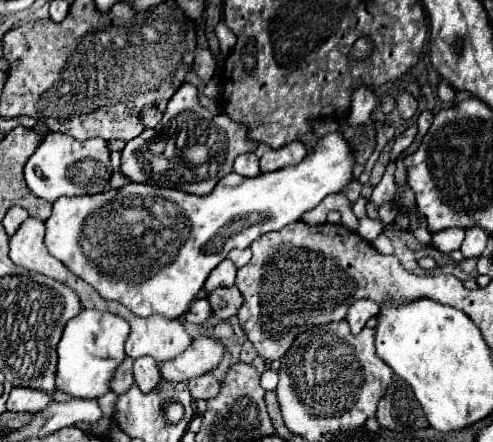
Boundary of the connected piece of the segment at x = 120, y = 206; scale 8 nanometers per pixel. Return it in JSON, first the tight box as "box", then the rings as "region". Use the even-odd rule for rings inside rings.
{"box":[44,131,356,319],"region":[[[334,131],[318,139],[312,153],[306,155],[298,165],[288,165],[286,169],[262,173],[252,179],[228,173],[214,187],[212,195],[206,197],[142,183],[130,183],[120,187],[118,191],[110,189],[104,191],[104,195],[94,197],[60,197],[52,205],[52,215],[46,221],[44,243],[58,261],[62,261],[76,277],[90,283],[104,299],[114,299],[140,317],[158,313],[170,319],[178,319],[188,311],[210,271],[222,259],[226,259],[232,249],[250,247],[250,243],[254,243],[264,233],[280,231],[282,227],[298,221],[326,195],[344,191],[344,187],[354,179],[354,163],[356,153],[352,143],[346,141],[340,131]],[[96,249],[102,253],[98,255],[100,259],[92,259],[92,253]]]}

